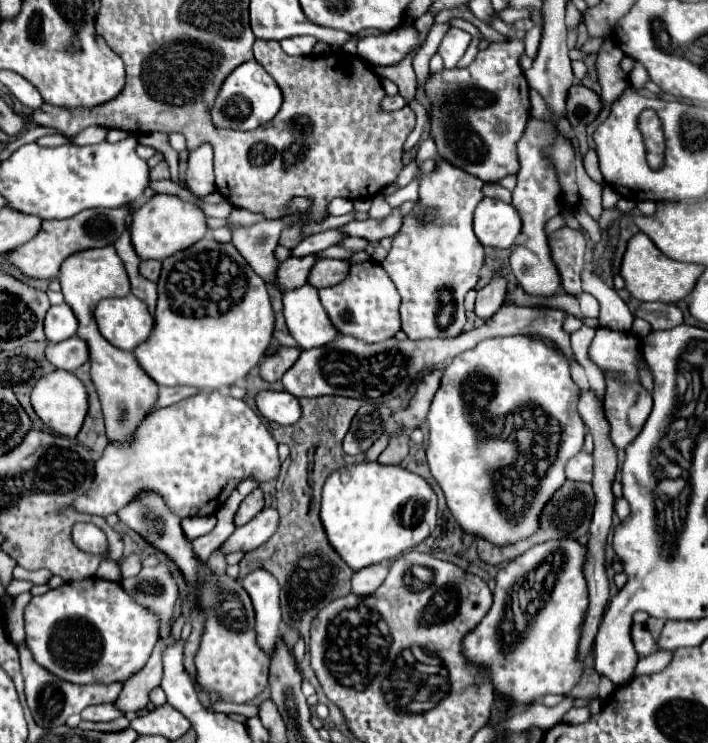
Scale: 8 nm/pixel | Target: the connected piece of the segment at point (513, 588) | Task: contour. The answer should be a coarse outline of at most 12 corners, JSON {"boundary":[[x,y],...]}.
{"boundary":[[548,540],[500,568],[464,638],[524,708],[582,676],[586,546]]}

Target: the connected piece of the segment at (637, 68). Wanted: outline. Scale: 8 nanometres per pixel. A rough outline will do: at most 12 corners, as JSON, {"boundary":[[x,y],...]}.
{"boundary":[[640,62],[634,64],[634,70],[628,78],[634,88],[644,88],[648,74]]}

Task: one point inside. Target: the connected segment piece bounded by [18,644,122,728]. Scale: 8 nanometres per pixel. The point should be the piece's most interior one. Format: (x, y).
(51, 701)

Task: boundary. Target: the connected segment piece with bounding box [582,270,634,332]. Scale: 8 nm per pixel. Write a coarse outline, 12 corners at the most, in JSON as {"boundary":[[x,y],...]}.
{"boundary":[[592,270],[582,289],[596,296],[599,325],[630,332],[634,316]]}

